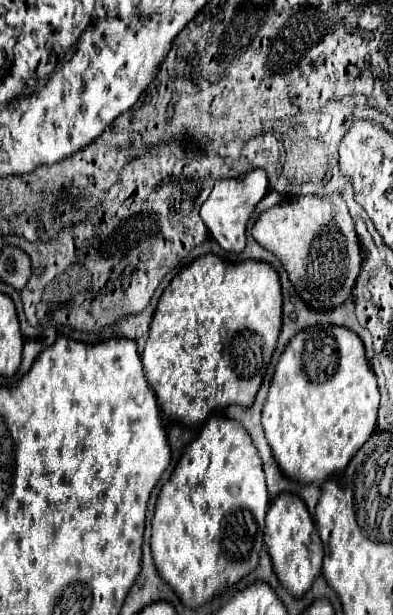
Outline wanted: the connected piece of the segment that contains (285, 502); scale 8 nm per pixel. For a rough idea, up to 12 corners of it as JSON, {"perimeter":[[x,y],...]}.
{"perimeter":[[280,494],[264,542],[296,598],[322,570],[324,548],[302,498]]}

